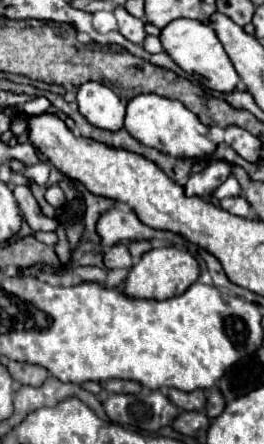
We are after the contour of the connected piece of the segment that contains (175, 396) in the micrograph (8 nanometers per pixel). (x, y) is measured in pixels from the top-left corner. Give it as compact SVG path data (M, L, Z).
M169 388L167 390L169 400L179 408L179 410L197 410L203 412L205 404L207 404L207 396L203 390L195 390L195 392L181 392L177 388Z

